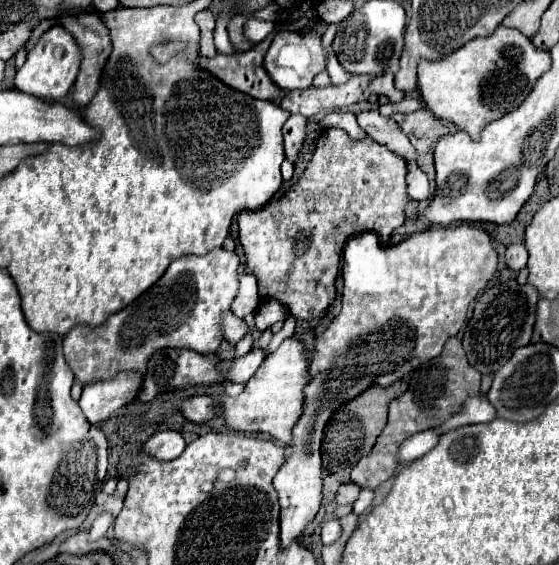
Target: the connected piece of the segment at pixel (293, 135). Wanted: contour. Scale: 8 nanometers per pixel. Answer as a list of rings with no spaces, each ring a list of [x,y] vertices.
[[[291,115],[287,123],[283,125],[283,137],[285,137],[285,157],[291,159],[293,163],[297,161],[297,153],[303,145],[305,139],[305,117],[301,115]]]

